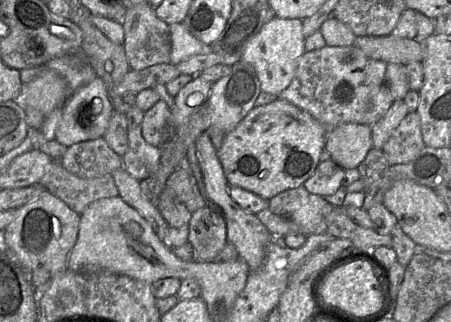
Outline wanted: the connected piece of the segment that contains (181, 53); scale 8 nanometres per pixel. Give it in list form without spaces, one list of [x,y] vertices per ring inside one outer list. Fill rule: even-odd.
[[[183,22],[169,24],[171,34],[171,63],[177,65],[182,60],[200,53],[212,51],[212,46],[192,35]]]

